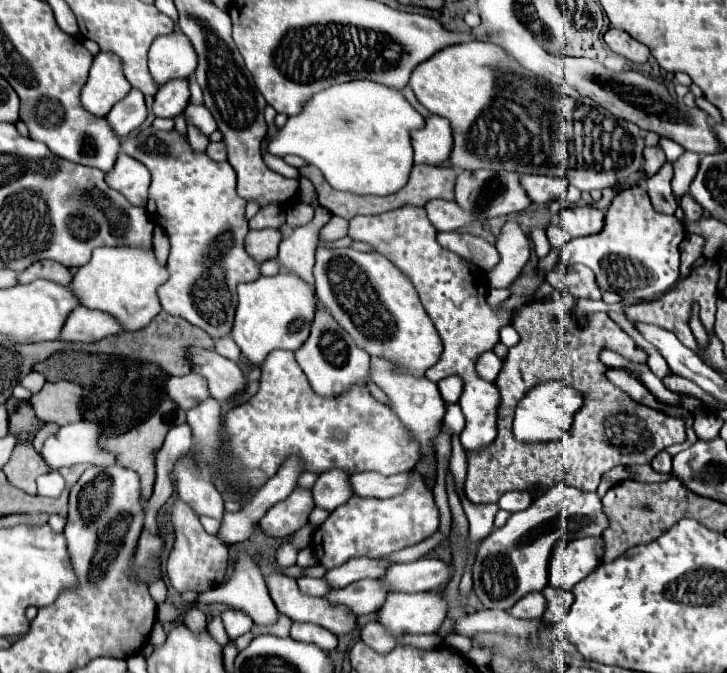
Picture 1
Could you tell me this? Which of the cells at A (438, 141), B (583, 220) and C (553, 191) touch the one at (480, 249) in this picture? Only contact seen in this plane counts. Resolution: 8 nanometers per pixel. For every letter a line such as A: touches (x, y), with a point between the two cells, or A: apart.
A: apart
B: apart
C: apart

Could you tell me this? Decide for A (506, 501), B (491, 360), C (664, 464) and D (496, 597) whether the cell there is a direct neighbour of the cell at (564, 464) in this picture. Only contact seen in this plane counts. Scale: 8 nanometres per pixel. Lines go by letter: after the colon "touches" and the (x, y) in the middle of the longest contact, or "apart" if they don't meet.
A: touches (510, 491)
B: touches (499, 371)
C: touches (655, 456)
D: touches (574, 487)

